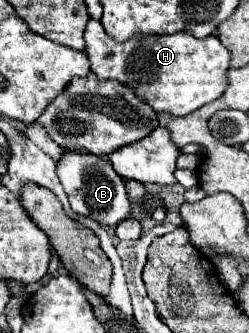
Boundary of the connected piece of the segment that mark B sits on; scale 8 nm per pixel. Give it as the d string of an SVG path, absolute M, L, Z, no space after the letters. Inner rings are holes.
M66 151L66 155L58 161L56 167L74 213L86 215L98 221L100 225L108 225L108 227L116 227L122 219L128 217L130 201L124 191L124 179L116 175L116 171L112 169L112 163L96 155L80 155L76 151Z

